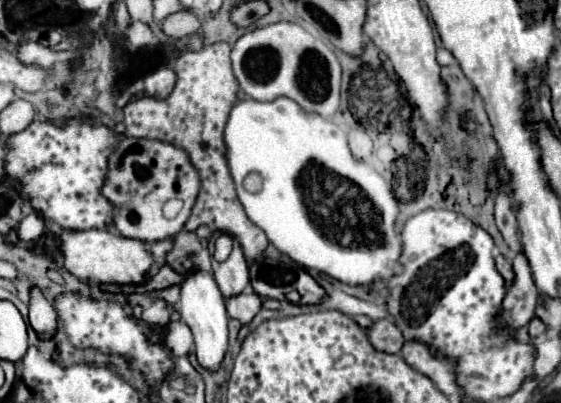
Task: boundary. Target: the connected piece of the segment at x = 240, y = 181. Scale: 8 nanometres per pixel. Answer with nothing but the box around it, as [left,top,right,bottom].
[224,85,402,285]

